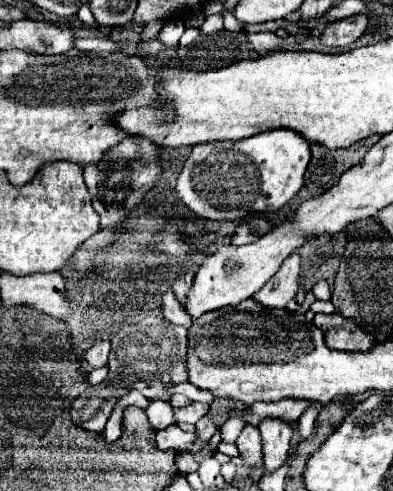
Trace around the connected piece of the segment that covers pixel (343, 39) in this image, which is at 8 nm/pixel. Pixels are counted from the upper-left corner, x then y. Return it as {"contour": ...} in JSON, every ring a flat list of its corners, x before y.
{"contour":[[355,14,351,18,343,18,339,22,331,22,321,34,321,42,333,48,347,48,351,42,359,40,373,28,373,22,367,14]]}

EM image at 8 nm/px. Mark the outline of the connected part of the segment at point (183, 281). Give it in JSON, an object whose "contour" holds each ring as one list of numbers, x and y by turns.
{"contour":[[187,272,187,274,181,276,179,280,175,280,175,284,173,284,173,292,175,292,175,298,179,300,181,306,187,302,187,296,189,296,191,286,193,286,193,272]]}

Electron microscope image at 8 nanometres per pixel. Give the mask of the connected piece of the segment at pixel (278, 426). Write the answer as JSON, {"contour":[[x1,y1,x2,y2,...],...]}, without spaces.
{"contour":[[263,418,257,428,261,432,261,442,263,442,265,472,273,472,287,458,291,428,281,418]]}

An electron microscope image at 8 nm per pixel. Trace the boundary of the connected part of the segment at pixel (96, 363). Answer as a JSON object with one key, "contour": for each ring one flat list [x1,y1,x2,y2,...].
{"contour":[[99,340,99,342,95,342,95,344,87,350,85,360,89,362,91,368,99,368,99,366,107,364,109,350,111,350,111,342,107,342,107,340]]}

